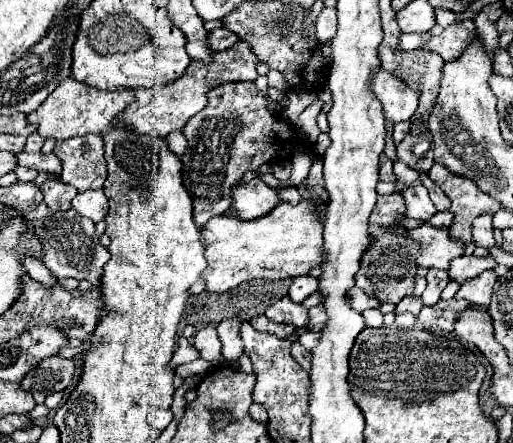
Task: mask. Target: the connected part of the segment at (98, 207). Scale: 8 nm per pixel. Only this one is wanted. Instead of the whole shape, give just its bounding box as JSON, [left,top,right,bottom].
[73,189,109,223]

